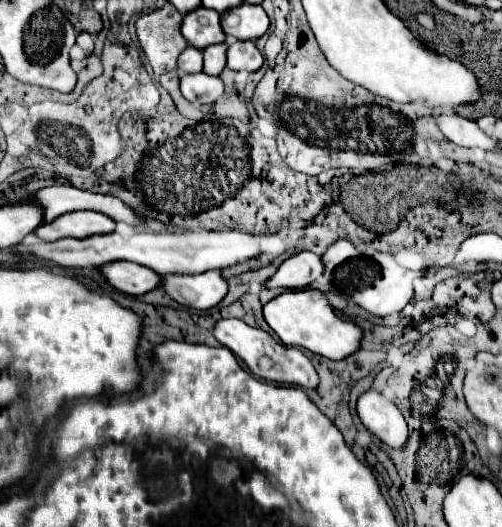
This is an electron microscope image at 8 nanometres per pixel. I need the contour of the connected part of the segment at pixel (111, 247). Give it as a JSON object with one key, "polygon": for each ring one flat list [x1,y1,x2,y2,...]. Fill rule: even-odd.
{"polygon":[[182,230,182,232,138,232,130,238,124,238,116,232,102,234,102,236,90,236,90,238,62,238,56,242,40,242,34,246,18,244,16,252,32,252,40,258,52,260,60,266,70,268,88,268,88,266,104,266,108,262,116,260,128,260,142,264,146,268,152,268,160,276,164,274,200,274,210,268,226,268,238,262,244,262,248,258,256,258,260,252,260,240,262,236,252,236,244,232,232,232,232,230]]}

